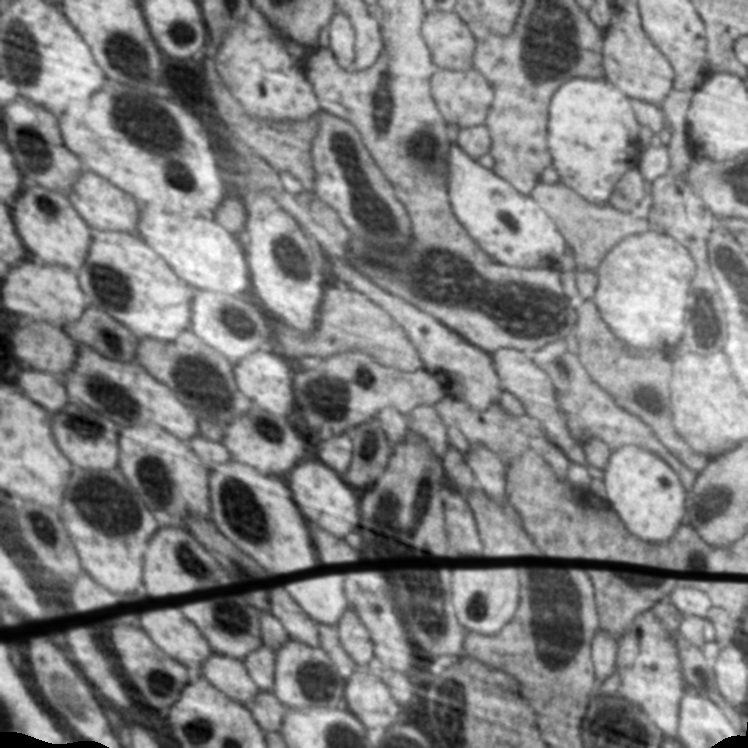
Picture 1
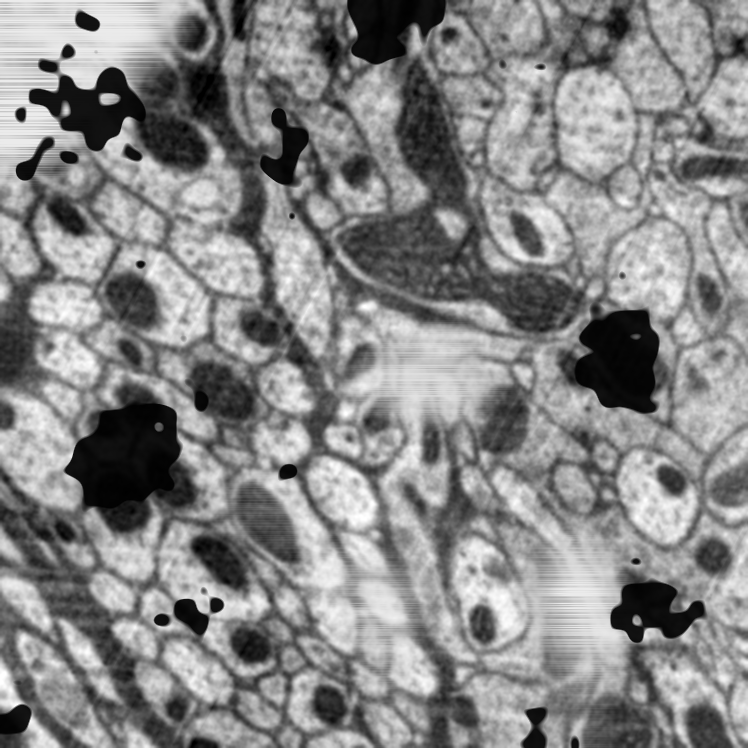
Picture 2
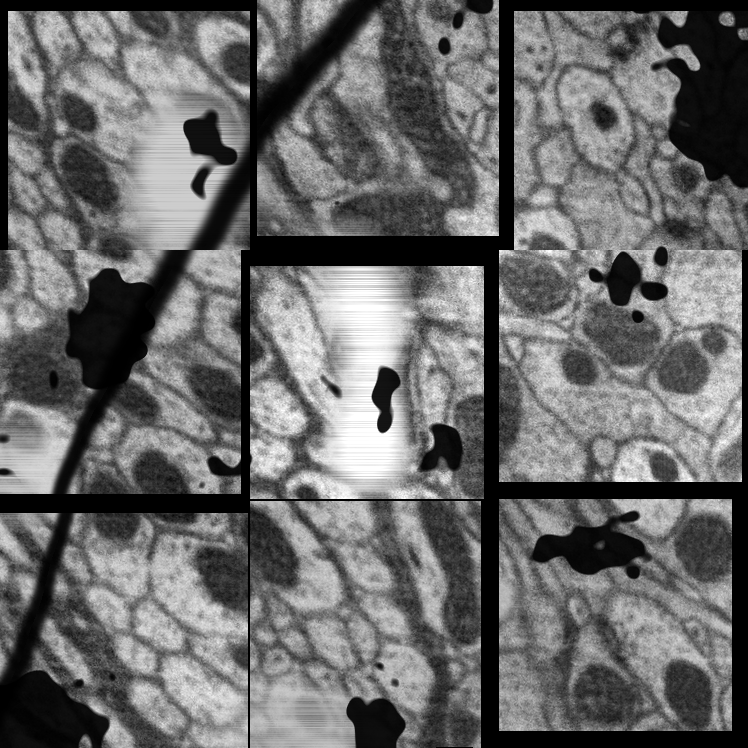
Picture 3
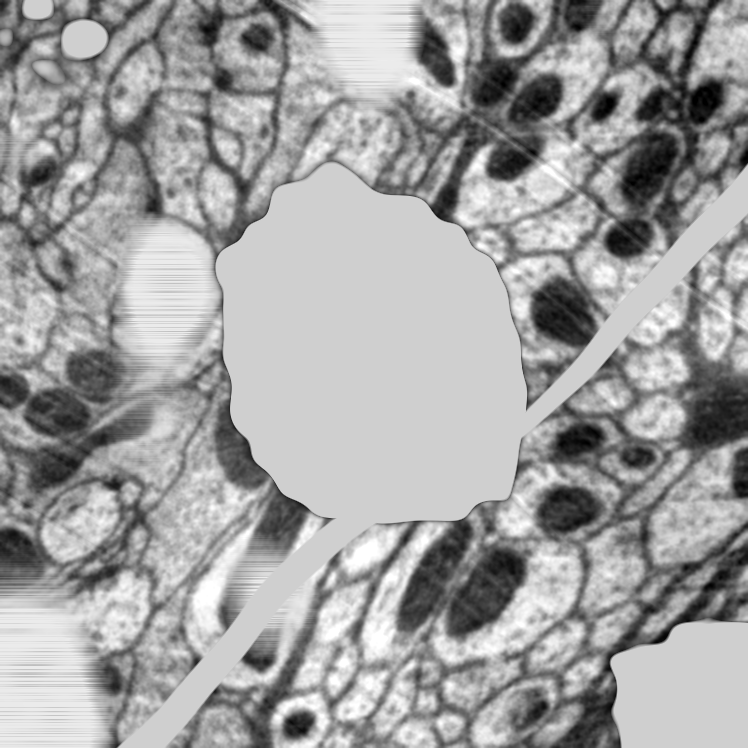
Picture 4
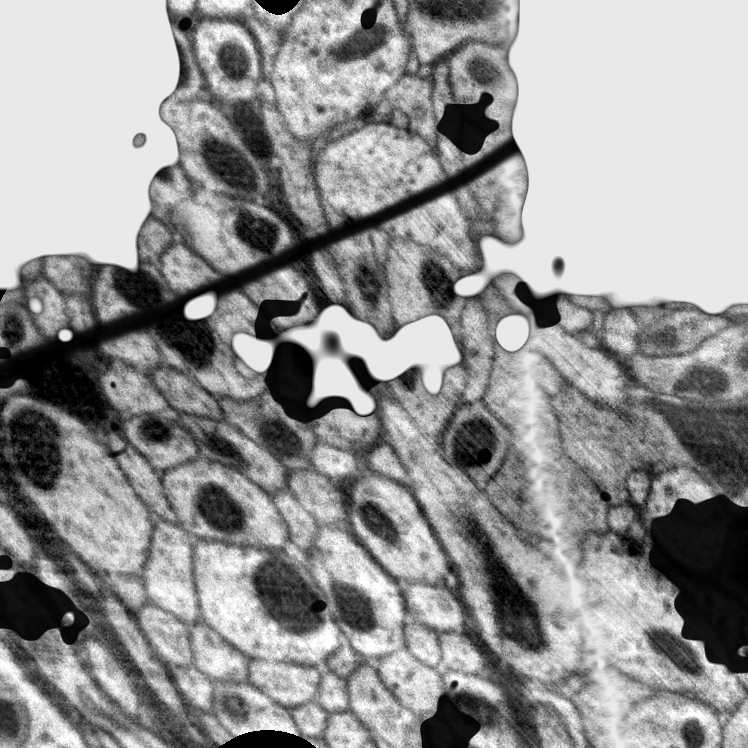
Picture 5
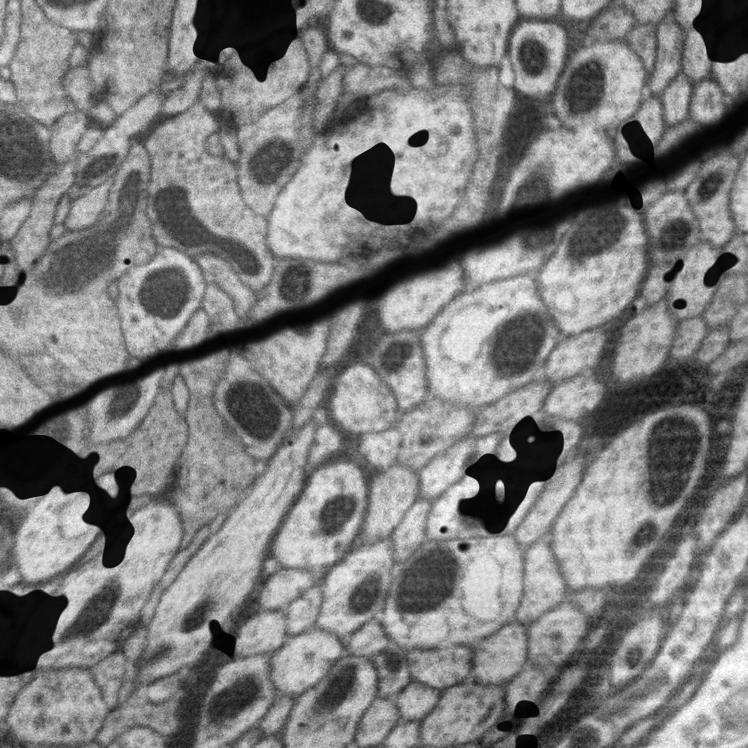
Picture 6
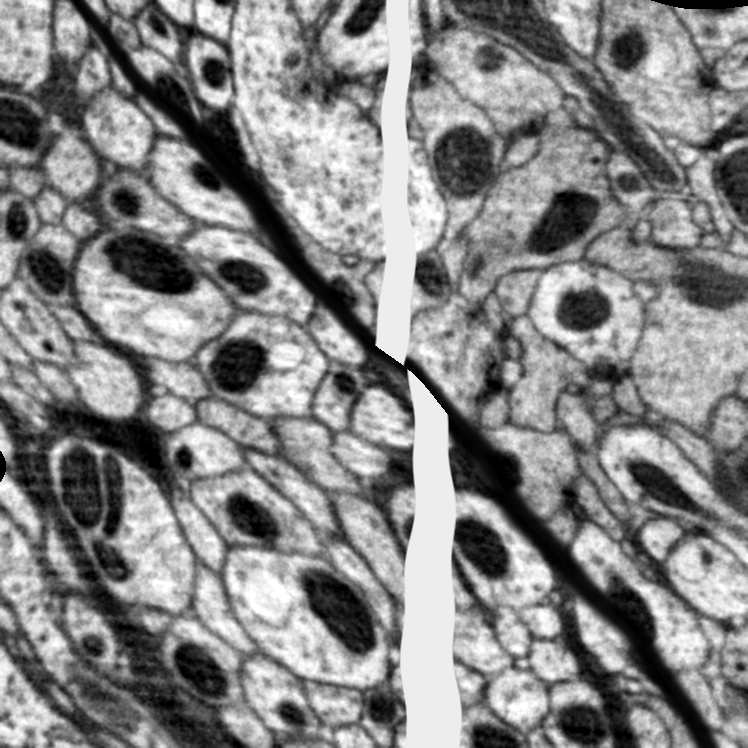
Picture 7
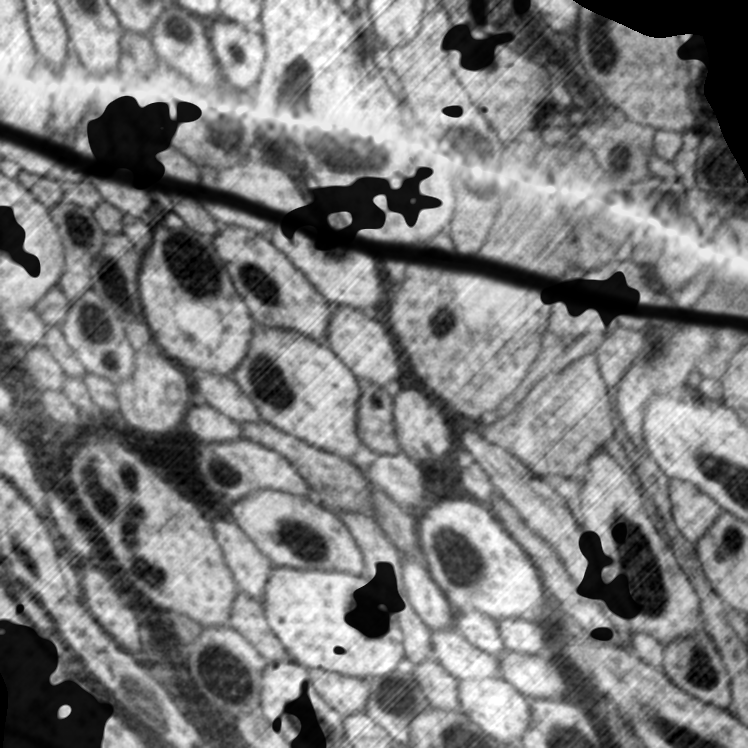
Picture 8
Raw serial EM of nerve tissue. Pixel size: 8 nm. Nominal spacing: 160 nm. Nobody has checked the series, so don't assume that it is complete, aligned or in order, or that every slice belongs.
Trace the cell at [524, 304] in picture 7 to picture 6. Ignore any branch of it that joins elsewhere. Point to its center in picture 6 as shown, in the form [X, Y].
[213, 269]

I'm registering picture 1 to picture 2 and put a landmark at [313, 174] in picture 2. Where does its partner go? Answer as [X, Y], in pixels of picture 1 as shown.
[313, 180]

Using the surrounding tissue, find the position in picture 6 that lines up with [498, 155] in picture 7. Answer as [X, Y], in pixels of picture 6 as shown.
[234, 153]

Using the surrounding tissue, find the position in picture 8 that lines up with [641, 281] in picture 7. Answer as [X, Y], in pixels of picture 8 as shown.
[657, 288]

